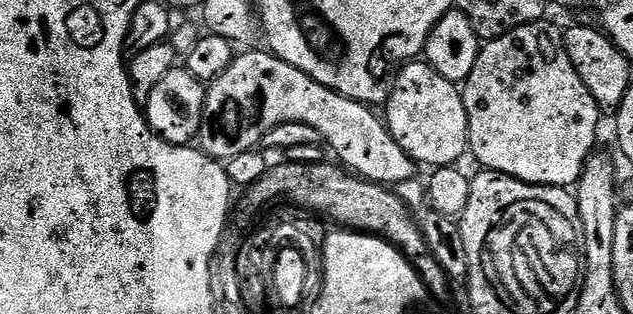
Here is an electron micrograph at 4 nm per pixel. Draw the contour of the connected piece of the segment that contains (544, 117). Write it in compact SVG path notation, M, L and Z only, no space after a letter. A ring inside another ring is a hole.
M544 19L517 27L480 48L473 71L469 71L461 85L467 116L467 144L470 156L475 156L483 169L504 173L530 185L571 187L578 182L583 164L596 148L601 110L569 59L563 42L564 30L549 22Z

